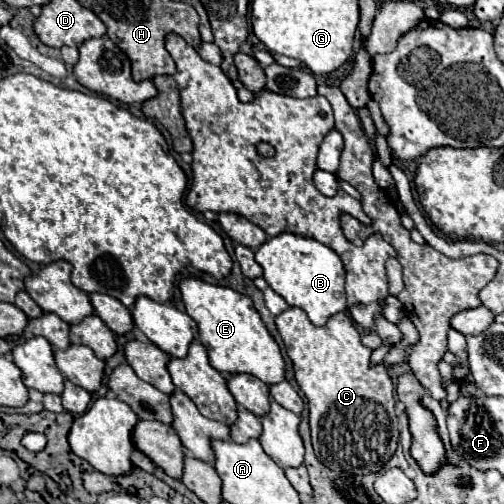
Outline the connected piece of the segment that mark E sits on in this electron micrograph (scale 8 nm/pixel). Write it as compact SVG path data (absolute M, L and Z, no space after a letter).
M195 277L181 279L179 291L185 313L197 323L197 339L207 349L209 363L219 373L249 373L267 385L285 379L285 361L281 349L265 329L259 313L253 309L253 301L247 295L241 295L229 287L205 283Z

